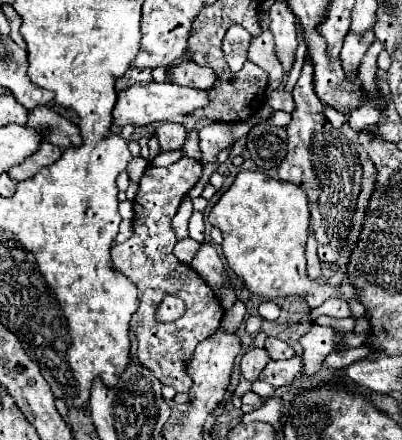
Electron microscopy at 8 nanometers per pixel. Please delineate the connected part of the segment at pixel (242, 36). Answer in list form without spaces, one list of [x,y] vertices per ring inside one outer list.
[[[231,26],[223,40],[223,54],[229,64],[231,72],[239,72],[247,62],[247,48],[249,48],[251,34],[243,26]]]

